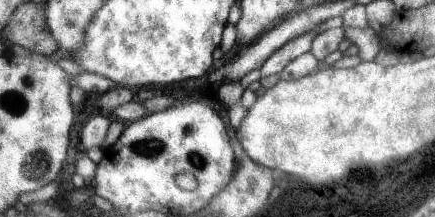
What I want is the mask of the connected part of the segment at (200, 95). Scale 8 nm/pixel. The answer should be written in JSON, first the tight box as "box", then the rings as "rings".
{"box":[139,54,240,127],"rings":[[[225,54],[221,59],[214,59],[214,67],[209,67],[205,73],[196,79],[186,79],[177,81],[176,83],[168,83],[168,85],[146,85],[139,89],[150,90],[154,95],[166,95],[172,98],[172,106],[176,104],[190,103],[214,103],[214,111],[218,111],[218,115],[222,115],[222,119],[226,119],[226,127],[229,127],[227,112],[234,105],[224,105],[218,99],[218,87],[222,87],[224,83],[240,83],[238,81],[228,81],[226,73],[232,65],[233,57],[228,58]]]}

